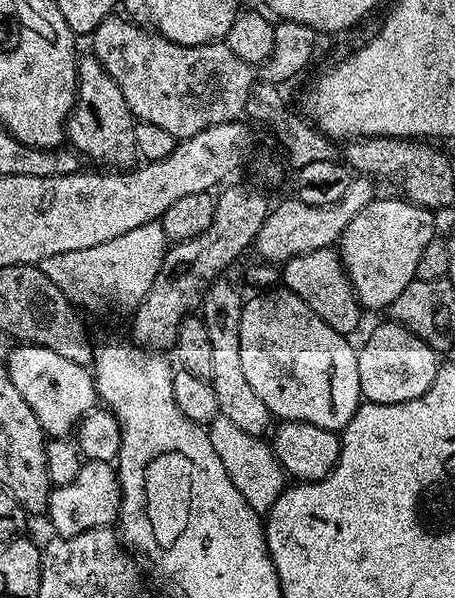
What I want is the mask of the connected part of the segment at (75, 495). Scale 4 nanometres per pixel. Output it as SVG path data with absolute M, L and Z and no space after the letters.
M89 460L77 470L77 478L69 486L52 487L47 500L46 519L51 519L54 535L72 536L85 530L105 528L114 525L119 519L122 490L119 488L117 468L106 460Z

